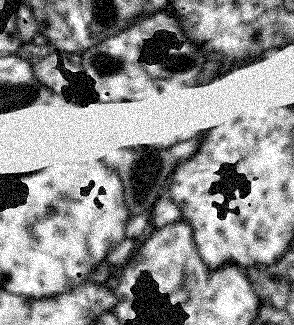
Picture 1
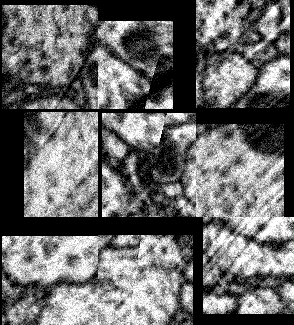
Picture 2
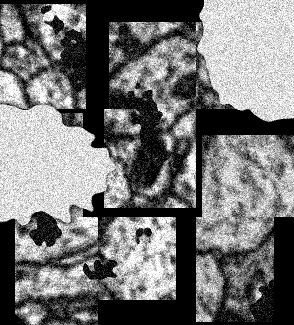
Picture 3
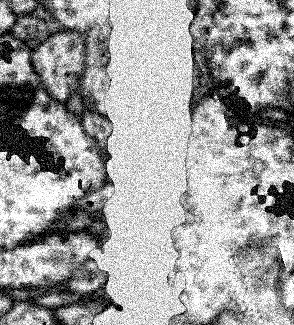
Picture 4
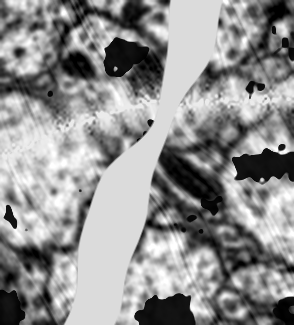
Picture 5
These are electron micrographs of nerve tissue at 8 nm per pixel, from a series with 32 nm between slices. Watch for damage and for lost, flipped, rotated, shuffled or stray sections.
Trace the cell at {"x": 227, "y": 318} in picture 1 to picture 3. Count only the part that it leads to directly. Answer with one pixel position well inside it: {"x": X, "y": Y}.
{"x": 159, "y": 268}

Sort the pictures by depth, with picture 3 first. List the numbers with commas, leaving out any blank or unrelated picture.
3, 5, 4, 2, 1

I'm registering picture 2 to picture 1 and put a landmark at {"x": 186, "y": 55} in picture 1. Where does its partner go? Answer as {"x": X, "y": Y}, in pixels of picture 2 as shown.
{"x": 94, "y": 64}

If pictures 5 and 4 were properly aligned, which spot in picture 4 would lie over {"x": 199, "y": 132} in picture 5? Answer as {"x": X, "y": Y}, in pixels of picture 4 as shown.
{"x": 95, "y": 101}

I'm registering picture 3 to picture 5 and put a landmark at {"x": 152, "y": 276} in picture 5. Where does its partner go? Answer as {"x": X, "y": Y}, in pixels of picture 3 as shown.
{"x": 165, "y": 239}

